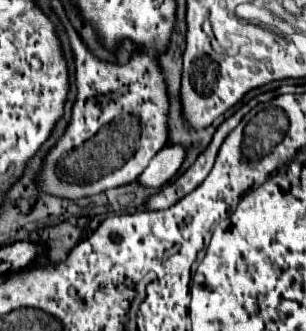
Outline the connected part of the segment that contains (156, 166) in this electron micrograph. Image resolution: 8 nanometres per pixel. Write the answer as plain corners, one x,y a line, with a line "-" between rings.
171,144
165,146
161,152
155,154
155,158
149,162
149,166
145,168
145,172
139,176
139,182
143,186
153,186
153,188
161,188
163,184
167,184
175,172
181,168
183,160
185,160
187,148
183,144

